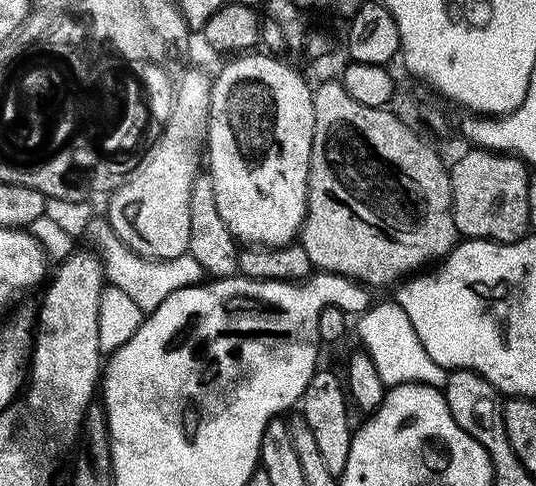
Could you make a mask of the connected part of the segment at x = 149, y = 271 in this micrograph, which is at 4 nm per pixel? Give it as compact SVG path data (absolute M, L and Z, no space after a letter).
M95 215L92 217L86 225L83 235L90 242L88 243L90 246L98 249L103 262L104 280L110 286L124 291L144 313L156 312L159 310L161 302L165 301L169 294L176 292L177 289L197 285L204 278L204 271L190 253L166 260L141 258L135 251L129 250L117 237L106 216Z

